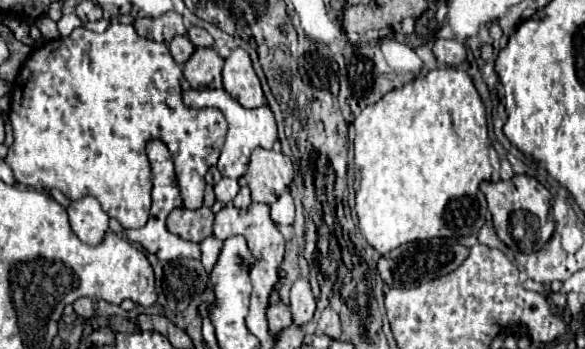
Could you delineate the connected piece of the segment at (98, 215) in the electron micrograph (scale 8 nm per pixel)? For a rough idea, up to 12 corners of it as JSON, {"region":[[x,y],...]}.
{"region":[[98,199],[72,201],[72,231],[86,245],[102,243],[108,215]]}

